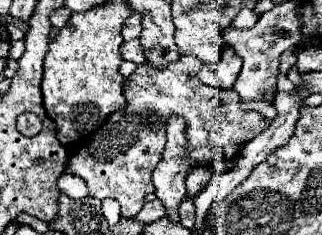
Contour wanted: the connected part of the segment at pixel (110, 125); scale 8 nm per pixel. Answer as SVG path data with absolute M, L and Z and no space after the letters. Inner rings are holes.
M181 55L179 61L175 61L167 67L151 67L149 63L137 65L135 73L131 73L123 83L123 93L125 93L127 105L123 109L113 111L105 119L105 123L83 145L79 145L69 155L69 159L65 163L65 173L73 173L73 175L83 177L87 187L89 187L91 197L115 199L121 205L121 217L135 217L145 203L145 195L151 191L151 173L155 171L157 163L163 159L165 125L171 117L183 117L187 123L187 127L185 127L187 145L185 145L183 161L189 163L191 167L197 167L197 165L209 167L217 159L237 157L247 141L251 141L253 137L257 137L259 133L263 133L269 127L269 121L259 111L245 111L241 107L239 95L233 89L221 91L221 89L211 89L211 87L203 85L197 77L201 65L203 63L199 63L195 57L187 57L187 55ZM153 119L161 121L157 131L151 129Z

